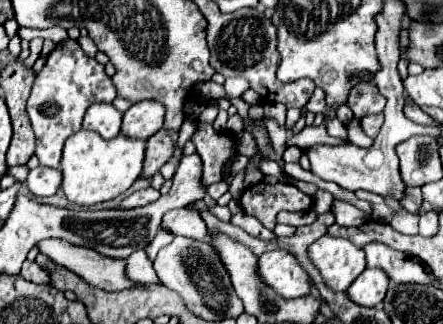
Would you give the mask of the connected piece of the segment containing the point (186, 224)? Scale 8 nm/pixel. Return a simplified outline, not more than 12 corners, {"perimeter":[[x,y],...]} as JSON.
{"perimeter":[[170,210],[162,228],[204,240],[208,228],[196,210]]}

